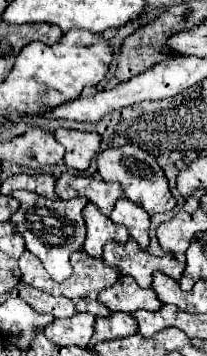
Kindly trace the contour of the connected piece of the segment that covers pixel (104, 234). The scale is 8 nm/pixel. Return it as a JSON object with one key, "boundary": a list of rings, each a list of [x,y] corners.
{"boundary":[[[87,203],[87,207],[83,209],[83,219],[87,225],[87,237],[85,237],[83,249],[91,257],[101,257],[103,245],[109,239],[119,243],[125,243],[129,239],[129,231],[123,225],[117,225],[109,217],[105,217],[93,203]]]}

